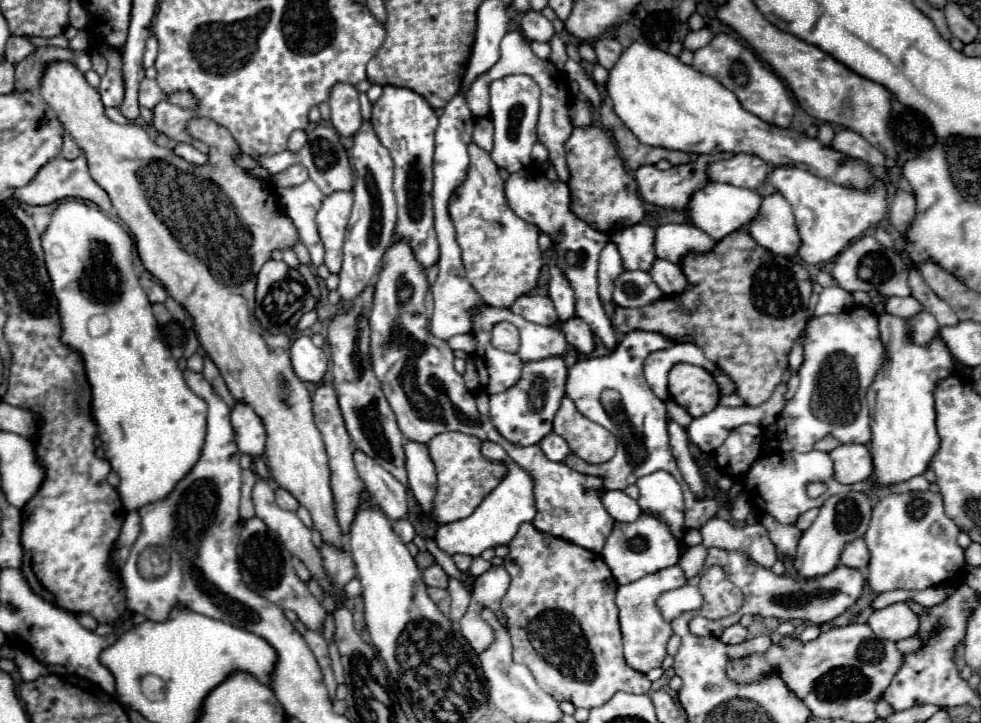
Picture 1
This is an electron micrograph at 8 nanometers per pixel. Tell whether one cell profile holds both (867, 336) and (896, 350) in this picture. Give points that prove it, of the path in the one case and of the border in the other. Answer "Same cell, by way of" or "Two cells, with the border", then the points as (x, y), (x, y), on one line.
Two cells, with the border (870, 425), (872, 406), (868, 405), (866, 391), (875, 381), (877, 372), (883, 367), (886, 360), (886, 350), (879, 330), (879, 315)

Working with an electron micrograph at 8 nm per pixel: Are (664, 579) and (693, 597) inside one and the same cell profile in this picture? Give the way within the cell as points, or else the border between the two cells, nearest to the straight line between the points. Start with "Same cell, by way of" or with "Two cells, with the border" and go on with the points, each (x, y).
Two cells, with the border (670, 621), (668, 621), (666, 617), (662, 615), (661, 609), (658, 607), (657, 604), (658, 599), (669, 590), (682, 588), (688, 582), (688, 580)

